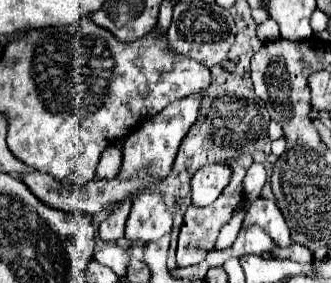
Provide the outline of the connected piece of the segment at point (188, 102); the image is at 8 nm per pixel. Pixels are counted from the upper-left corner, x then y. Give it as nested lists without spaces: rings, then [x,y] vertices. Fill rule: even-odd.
[[[192,94],[184,100],[176,100],[176,102],[168,104],[160,114],[156,114],[154,118],[142,122],[126,138],[122,166],[120,166],[120,172],[116,174],[116,178],[112,178],[112,180],[96,180],[94,178],[84,188],[62,184],[56,178],[52,178],[50,174],[42,174],[42,172],[32,172],[32,174],[26,174],[26,176],[20,176],[20,180],[26,182],[26,186],[32,190],[32,194],[36,198],[40,198],[42,202],[46,202],[48,206],[52,206],[56,210],[96,214],[102,208],[106,208],[108,204],[118,204],[128,194],[136,194],[144,186],[154,186],[154,184],[160,182],[160,178],[164,180],[168,176],[168,170],[172,168],[172,162],[176,158],[176,152],[178,152],[178,146],[180,146],[182,138],[186,136],[186,132],[190,130],[190,126],[198,118],[200,102],[202,102],[202,94]]]

